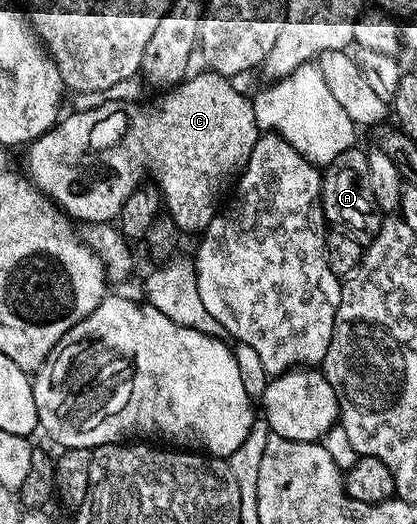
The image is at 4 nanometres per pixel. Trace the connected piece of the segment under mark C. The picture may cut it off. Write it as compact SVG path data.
M202 71L196 76L188 75L180 84L156 95L159 97L152 104L114 100L84 112L72 111L71 116L64 115L45 135L26 145L27 179L48 200L58 204L72 221L85 220L90 226L118 221L121 206L125 206L129 194L150 177L180 233L202 233L220 211L219 199L226 192L228 195L243 175L249 154L253 154L253 146L257 146L261 135L254 103L246 100L228 77Z

